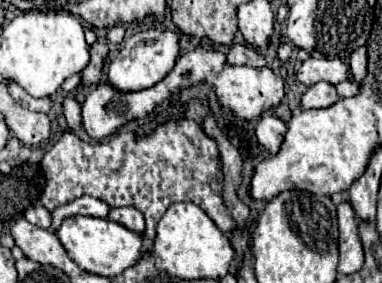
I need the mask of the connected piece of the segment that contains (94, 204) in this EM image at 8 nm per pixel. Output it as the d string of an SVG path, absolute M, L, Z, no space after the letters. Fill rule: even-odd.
M80 196L72 202L66 202L62 206L56 206L50 214L52 214L52 224L50 228L52 230L58 230L58 226L64 222L64 218L70 218L70 216L94 216L94 218L106 218L110 206L98 198L92 198L92 196Z

